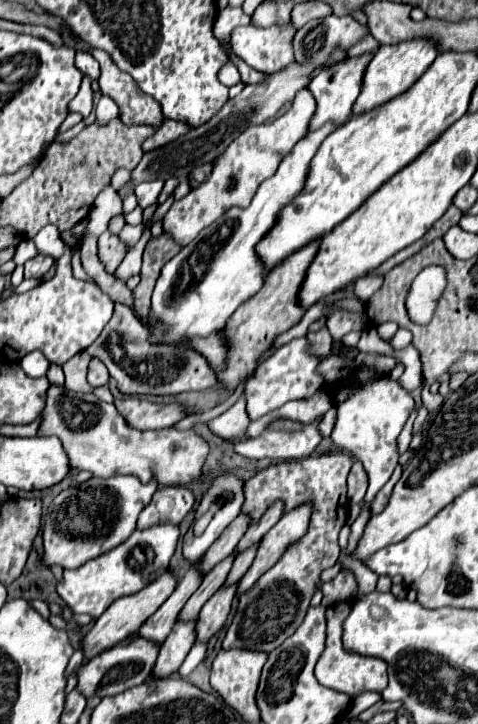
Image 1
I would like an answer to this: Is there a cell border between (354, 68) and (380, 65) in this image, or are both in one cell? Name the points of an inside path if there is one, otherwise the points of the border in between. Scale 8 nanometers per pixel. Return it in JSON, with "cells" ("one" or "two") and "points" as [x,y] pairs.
{"cells":"two","points":[[353,114],[353,106],[356,99],[360,96],[366,69],[374,58],[375,53]]}

